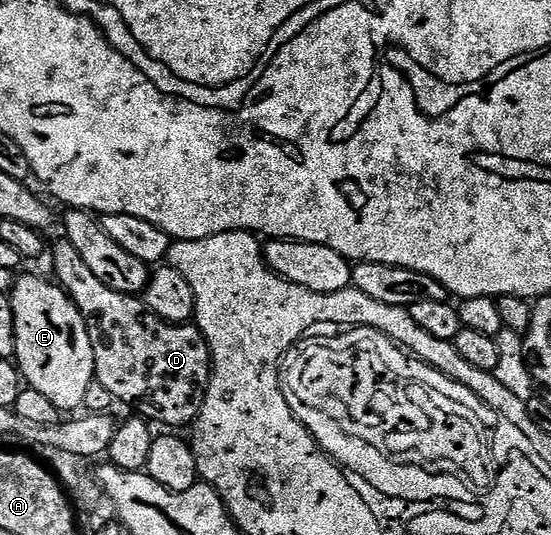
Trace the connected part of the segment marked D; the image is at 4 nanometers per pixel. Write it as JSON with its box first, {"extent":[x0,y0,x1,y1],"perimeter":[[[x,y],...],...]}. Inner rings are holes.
{"extent":[52,237,212,429],"perimeter":[[[60,237],[52,251],[52,271],[55,282],[71,297],[86,321],[90,345],[94,349],[95,382],[110,389],[113,400],[120,402],[121,399],[126,406],[136,410],[133,412],[139,413],[153,424],[165,423],[168,426],[165,428],[168,429],[187,428],[195,424],[196,414],[202,409],[208,382],[212,379],[212,350],[208,348],[200,328],[191,322],[167,323],[147,307],[143,298],[110,289],[110,285],[103,283],[94,269],[90,269],[90,265],[82,261],[78,249],[74,249],[67,237]]]}

